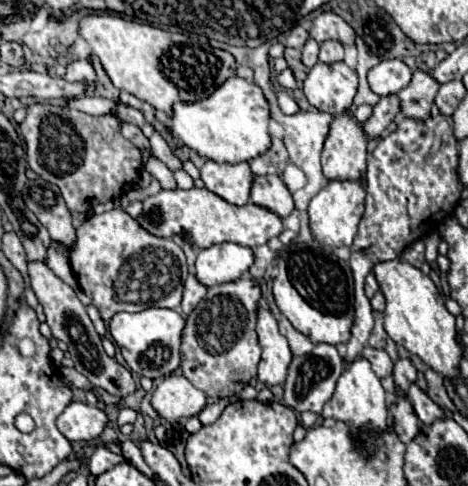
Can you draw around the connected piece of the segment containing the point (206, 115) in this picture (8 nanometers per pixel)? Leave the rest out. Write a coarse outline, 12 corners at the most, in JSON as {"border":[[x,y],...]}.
{"border":[[227,78],[175,102],[169,134],[201,158],[253,160],[271,146],[261,88]]}

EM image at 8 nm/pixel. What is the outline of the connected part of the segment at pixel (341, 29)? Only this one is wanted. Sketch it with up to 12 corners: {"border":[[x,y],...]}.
{"border":[[321,12],[309,30],[317,42],[353,42],[353,28],[335,12]]}

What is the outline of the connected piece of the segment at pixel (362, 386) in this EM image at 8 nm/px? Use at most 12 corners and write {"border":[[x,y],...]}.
{"border":[[367,360],[337,380],[323,418],[345,422],[363,458],[389,430],[385,390]]}

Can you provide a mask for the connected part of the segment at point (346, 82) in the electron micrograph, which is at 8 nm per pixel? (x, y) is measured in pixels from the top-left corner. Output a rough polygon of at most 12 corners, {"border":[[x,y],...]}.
{"border":[[317,62],[305,96],[339,116],[353,104],[357,72],[345,62]]}

